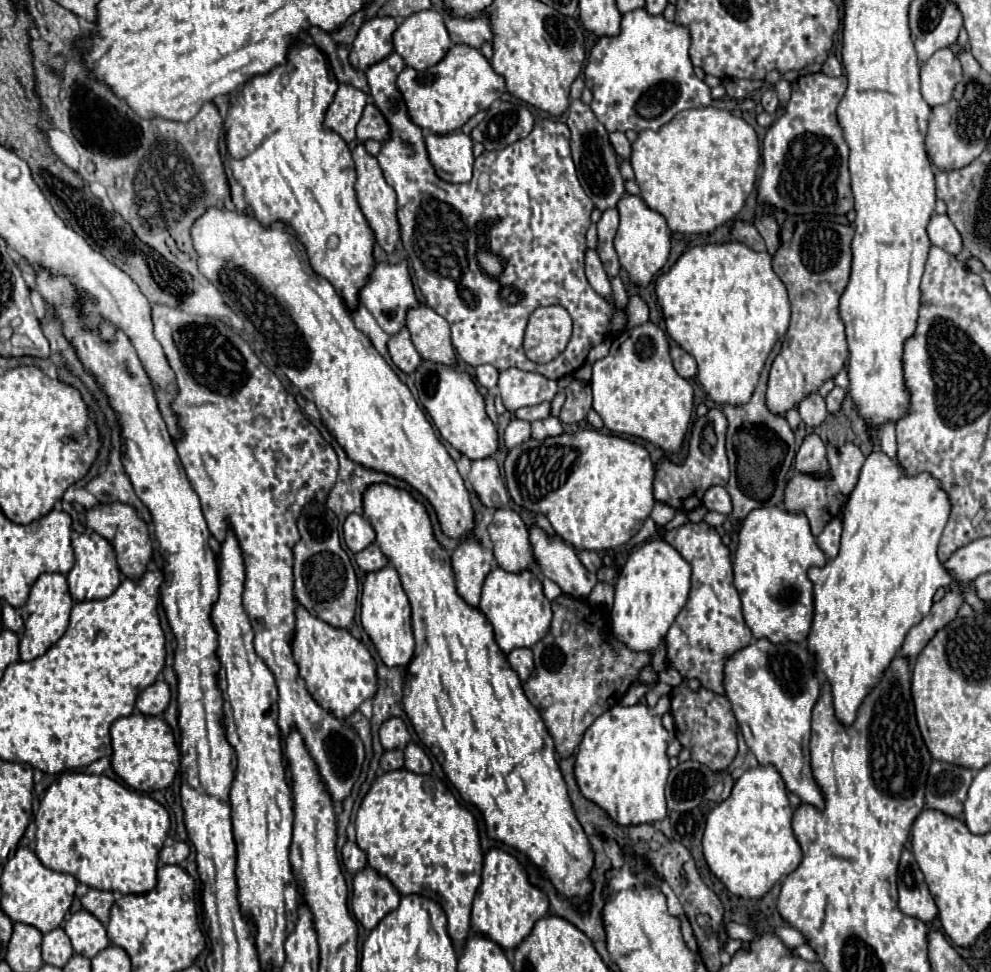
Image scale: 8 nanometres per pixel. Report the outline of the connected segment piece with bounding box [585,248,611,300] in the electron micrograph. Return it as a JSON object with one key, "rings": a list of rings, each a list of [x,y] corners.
{"rings":[[[591,248],[585,250],[585,276],[587,276],[589,284],[593,286],[593,290],[597,294],[611,300],[611,282],[609,282],[607,274],[605,274],[605,270],[601,266],[601,260],[599,260],[597,252],[591,250]]]}

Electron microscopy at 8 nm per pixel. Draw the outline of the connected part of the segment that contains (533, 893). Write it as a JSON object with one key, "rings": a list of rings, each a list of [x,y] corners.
{"rings":[[[491,848],[485,854],[481,884],[473,900],[473,932],[487,934],[487,938],[497,942],[503,950],[511,950],[533,930],[533,924],[547,914],[547,906],[547,894],[541,892],[539,886],[533,886],[529,882],[527,870],[519,864],[519,860],[513,854],[501,848]]]}

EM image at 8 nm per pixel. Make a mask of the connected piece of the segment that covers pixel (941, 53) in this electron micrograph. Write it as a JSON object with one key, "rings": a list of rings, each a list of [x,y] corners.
{"rings":[[[951,48],[937,50],[925,64],[921,64],[921,94],[933,108],[953,100],[953,88],[963,78],[957,54]]]}

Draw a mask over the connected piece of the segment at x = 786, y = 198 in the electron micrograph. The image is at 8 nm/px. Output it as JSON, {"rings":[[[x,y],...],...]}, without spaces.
{"rings":[[[823,72],[801,76],[791,84],[791,100],[763,140],[761,202],[783,208],[789,214],[847,214],[853,208],[847,166],[849,148],[835,116],[845,88],[847,78],[843,74],[831,78]]]}

